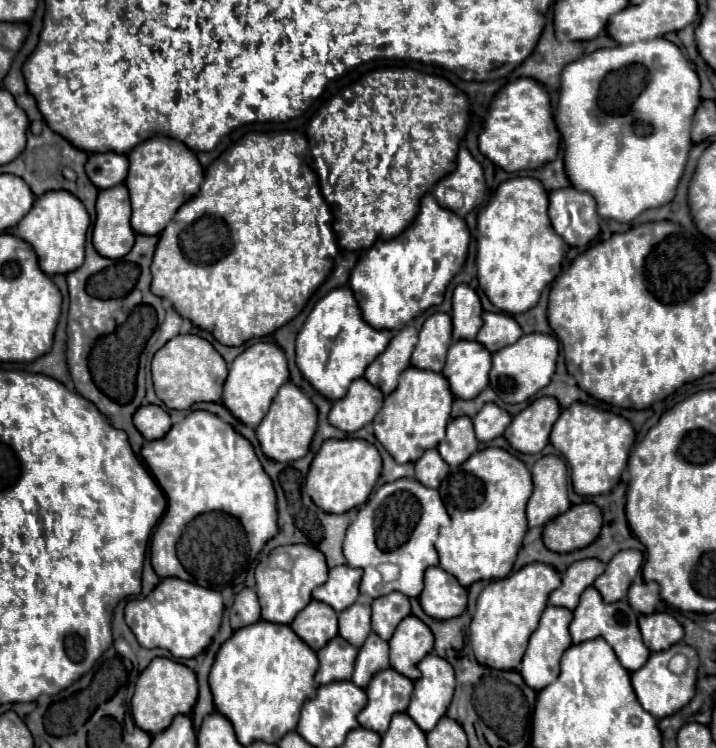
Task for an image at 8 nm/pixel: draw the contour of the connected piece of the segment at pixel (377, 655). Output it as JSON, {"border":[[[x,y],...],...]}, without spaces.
{"border":[[[370,633],[358,651],[352,683],[366,689],[372,675],[376,675],[376,671],[384,671],[384,667],[390,667],[388,665],[388,643],[380,639],[376,633]]]}

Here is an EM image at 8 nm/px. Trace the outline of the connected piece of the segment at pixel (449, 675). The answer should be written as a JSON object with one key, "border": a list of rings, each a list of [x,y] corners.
{"border":[[[436,653],[426,655],[420,661],[422,677],[416,681],[408,715],[422,731],[432,731],[436,723],[446,715],[446,709],[454,695],[454,669]]]}

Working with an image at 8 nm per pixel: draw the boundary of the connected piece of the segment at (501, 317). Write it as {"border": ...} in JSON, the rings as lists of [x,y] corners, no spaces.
{"border":[[[484,313],[482,321],[484,325],[478,331],[476,341],[488,347],[490,353],[498,351],[500,347],[508,347],[516,343],[516,339],[520,339],[522,335],[520,325],[514,321],[514,317],[506,313]]]}

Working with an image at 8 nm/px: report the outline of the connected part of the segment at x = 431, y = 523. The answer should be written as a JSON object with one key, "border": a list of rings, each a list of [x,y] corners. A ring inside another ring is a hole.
{"border":[[[398,479],[384,483],[370,499],[360,507],[356,521],[348,527],[344,539],[344,557],[350,567],[360,567],[364,571],[360,581],[360,593],[372,599],[386,595],[390,591],[400,591],[406,597],[418,597],[424,587],[424,571],[438,565],[438,553],[434,541],[442,521],[448,519],[446,507],[436,489],[428,489],[416,479]],[[380,563],[394,563],[400,567],[396,581],[382,585],[382,575],[378,573]]]}

